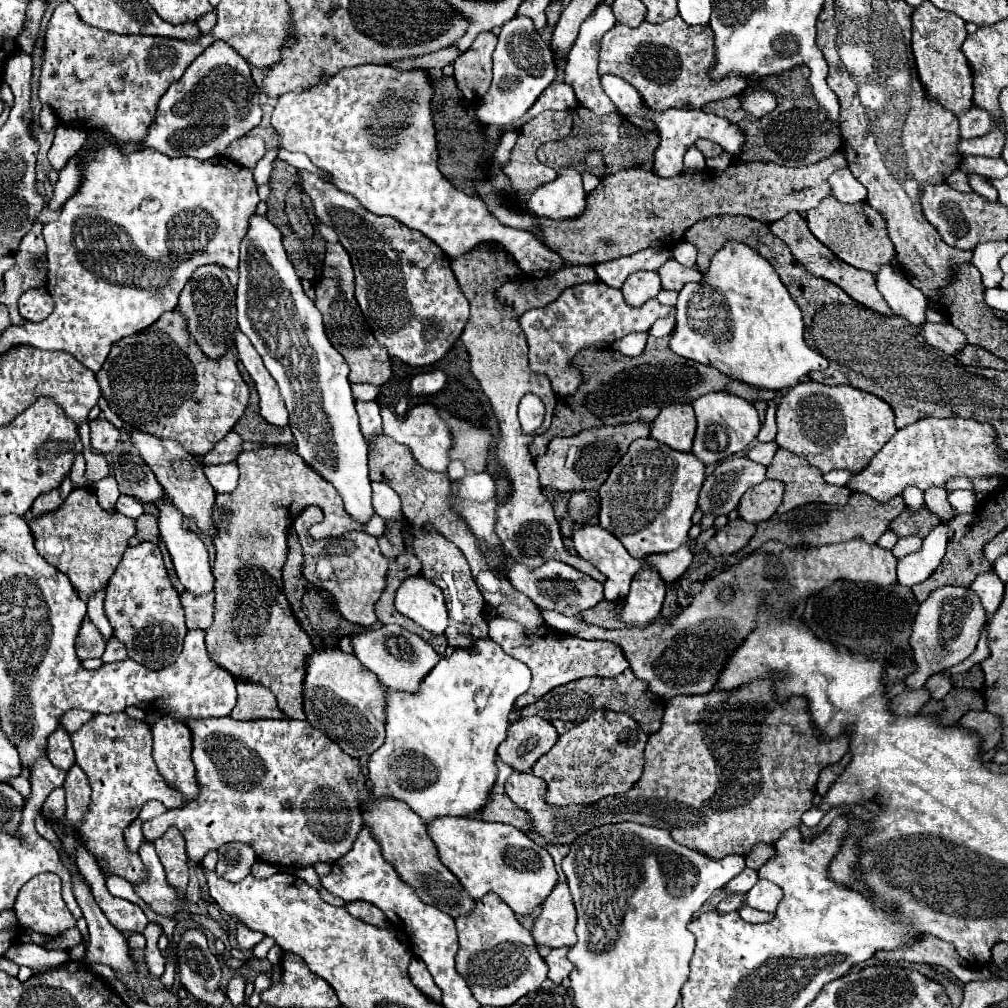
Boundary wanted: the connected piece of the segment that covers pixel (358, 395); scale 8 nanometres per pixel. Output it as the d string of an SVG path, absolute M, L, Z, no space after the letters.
M352 384L352 394L356 400L376 400L378 388L370 384Z

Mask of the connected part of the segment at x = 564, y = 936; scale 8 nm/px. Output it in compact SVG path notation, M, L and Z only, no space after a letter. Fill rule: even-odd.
M558 882L552 894L542 904L532 936L536 944L548 948L576 944L576 910L566 882Z

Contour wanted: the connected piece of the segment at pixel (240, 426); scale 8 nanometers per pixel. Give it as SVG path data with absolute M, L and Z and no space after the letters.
M242 374L244 382L250 388L250 402L246 406L246 412L242 414L242 418L236 422L234 432L240 434L240 438L246 440L256 440L262 442L266 446L276 446L276 444L286 444L292 442L292 432L288 426L278 428L278 426L270 426L260 414L258 414L258 392L254 390L254 382L250 380L250 374Z

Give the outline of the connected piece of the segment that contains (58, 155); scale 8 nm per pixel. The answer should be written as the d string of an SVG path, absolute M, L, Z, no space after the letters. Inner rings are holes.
M58 126L56 128L56 136L54 136L54 144L48 150L48 160L52 164L54 170L64 168L64 164L74 156L74 152L80 150L80 146L86 140L86 132L80 128L70 128L70 126Z

